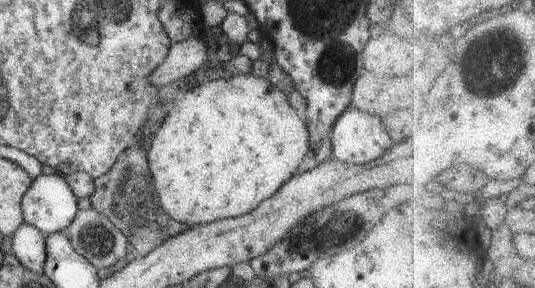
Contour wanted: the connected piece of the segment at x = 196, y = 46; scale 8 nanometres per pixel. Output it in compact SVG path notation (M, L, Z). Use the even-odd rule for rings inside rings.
M203 36L174 42L162 64L148 75L148 79L154 87L170 85L208 63L208 55L210 51Z

